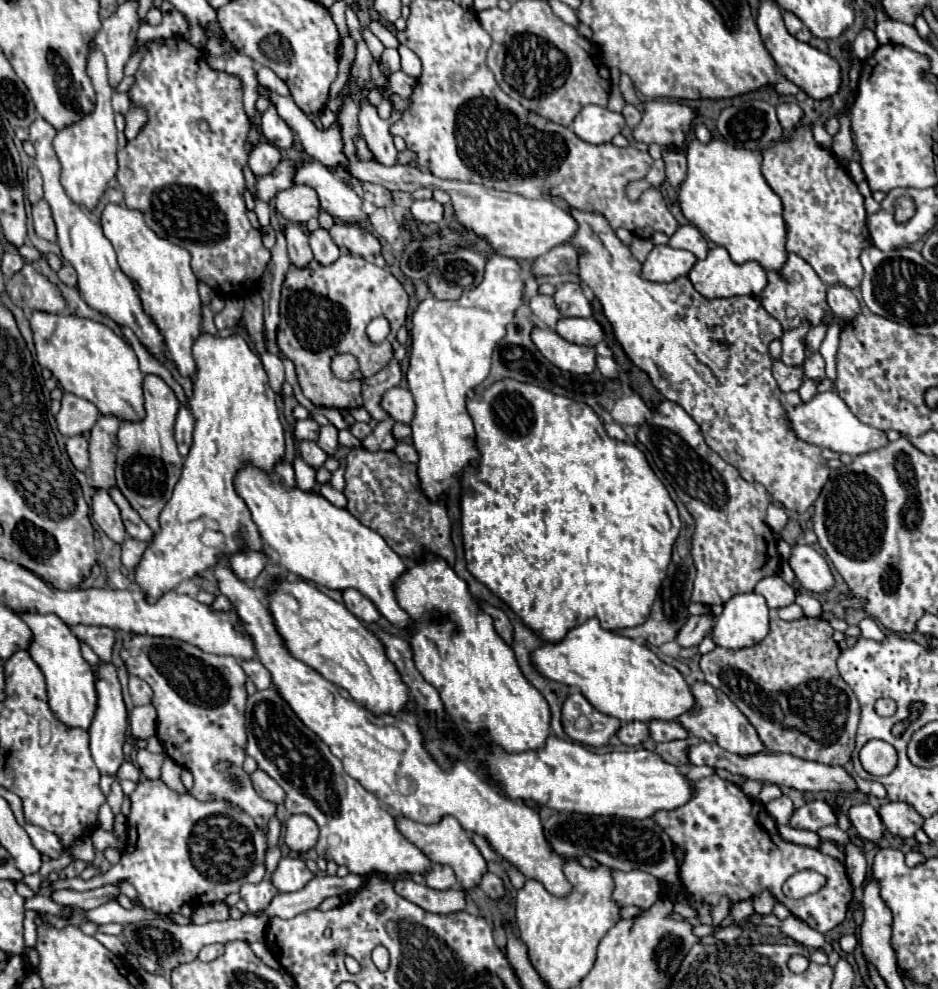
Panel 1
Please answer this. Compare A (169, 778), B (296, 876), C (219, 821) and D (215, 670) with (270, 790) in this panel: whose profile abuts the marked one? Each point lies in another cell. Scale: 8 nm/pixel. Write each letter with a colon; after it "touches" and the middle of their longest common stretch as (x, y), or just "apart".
A: apart
B: apart
C: apart
D: touches (258, 793)

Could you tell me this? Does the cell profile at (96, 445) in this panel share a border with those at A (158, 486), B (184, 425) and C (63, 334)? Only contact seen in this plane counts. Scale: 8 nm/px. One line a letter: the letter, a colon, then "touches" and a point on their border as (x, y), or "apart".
A: touches (116, 454)
B: apart
C: touches (111, 415)

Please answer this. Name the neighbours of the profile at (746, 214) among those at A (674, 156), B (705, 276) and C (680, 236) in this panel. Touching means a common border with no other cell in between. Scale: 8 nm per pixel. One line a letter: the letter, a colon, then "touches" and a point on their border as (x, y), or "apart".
A: touches (687, 168)
B: touches (738, 263)
C: touches (700, 232)

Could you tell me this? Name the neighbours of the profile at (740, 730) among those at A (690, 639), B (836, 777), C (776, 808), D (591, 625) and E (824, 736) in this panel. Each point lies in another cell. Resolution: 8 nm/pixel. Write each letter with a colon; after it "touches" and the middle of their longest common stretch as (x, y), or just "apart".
A: apart
B: touches (731, 751)
C: apart
D: touches (692, 707)
E: touches (739, 711)

